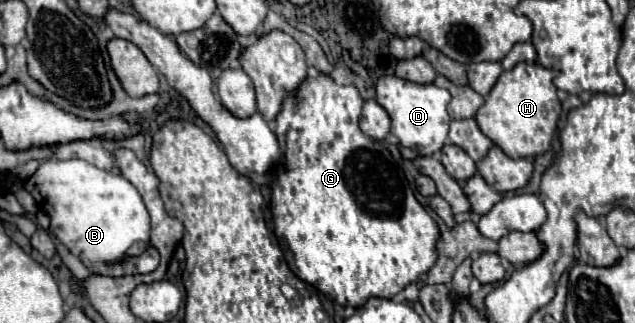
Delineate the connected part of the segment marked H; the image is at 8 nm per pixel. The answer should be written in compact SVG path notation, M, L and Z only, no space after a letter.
M520 62L511 71L503 71L499 75L495 87L479 107L475 121L481 131L505 151L505 155L519 159L535 157L549 149L559 113L561 103L557 99L557 87L553 85L553 71L538 63Z

